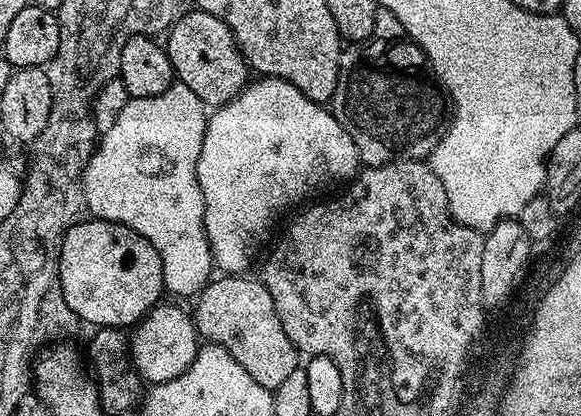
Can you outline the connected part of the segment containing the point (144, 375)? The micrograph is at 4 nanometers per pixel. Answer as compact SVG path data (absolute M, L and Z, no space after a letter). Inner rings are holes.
M159 304L146 313L128 334L128 357L132 369L143 383L167 382L178 378L198 354L200 335L189 309Z

